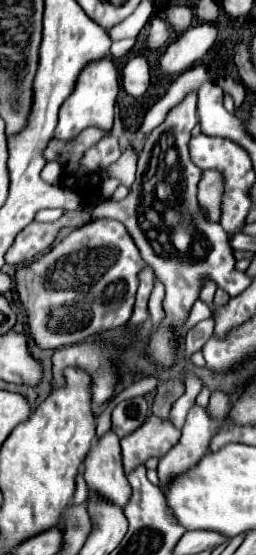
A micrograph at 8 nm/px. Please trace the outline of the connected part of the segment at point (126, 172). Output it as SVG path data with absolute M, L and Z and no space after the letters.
M129 144L129 148L121 154L121 158L113 162L107 170L109 170L109 176L121 180L121 184L125 184L131 190L131 184L135 180L135 166L137 166L137 156L133 146Z

